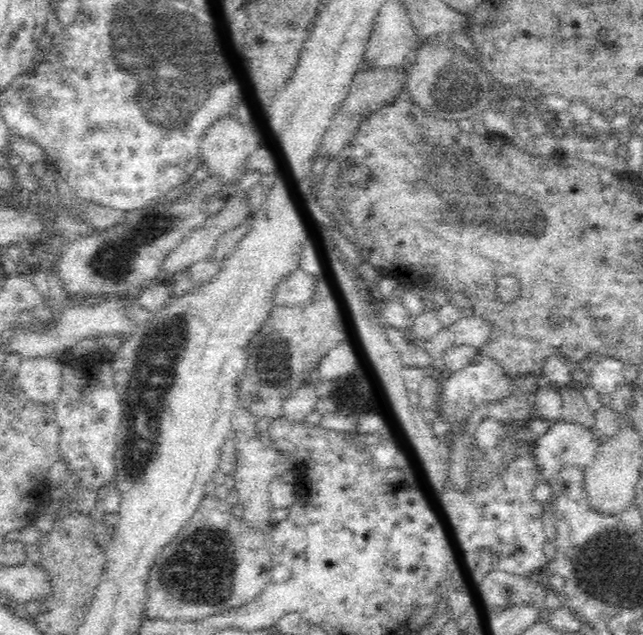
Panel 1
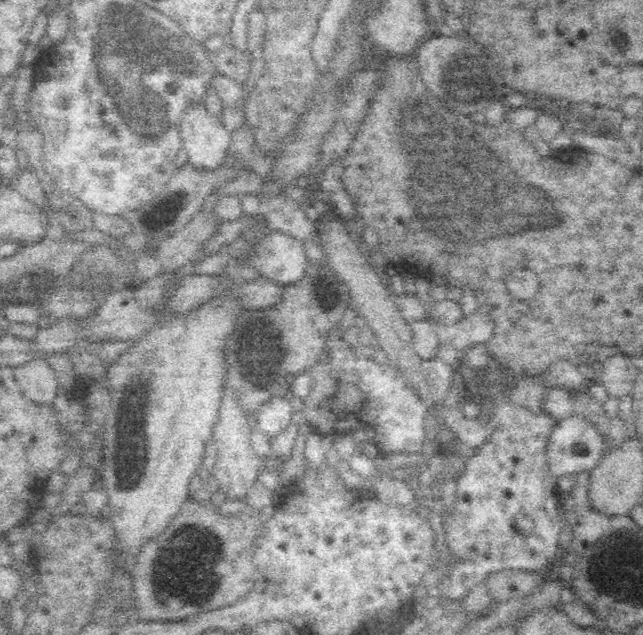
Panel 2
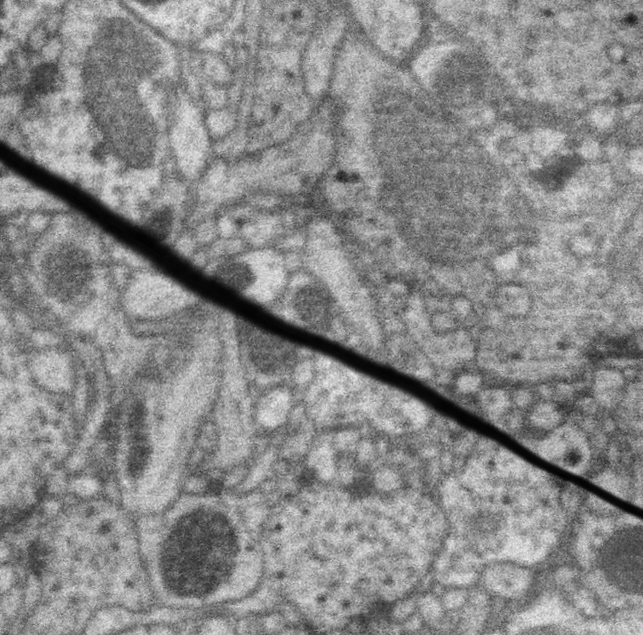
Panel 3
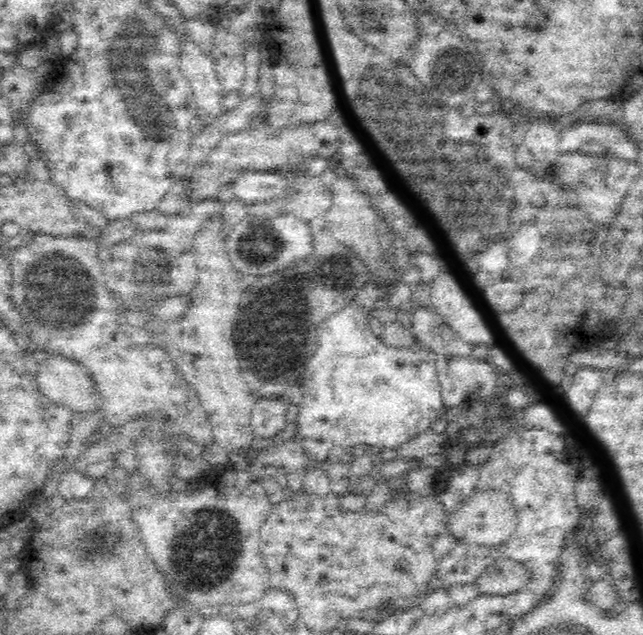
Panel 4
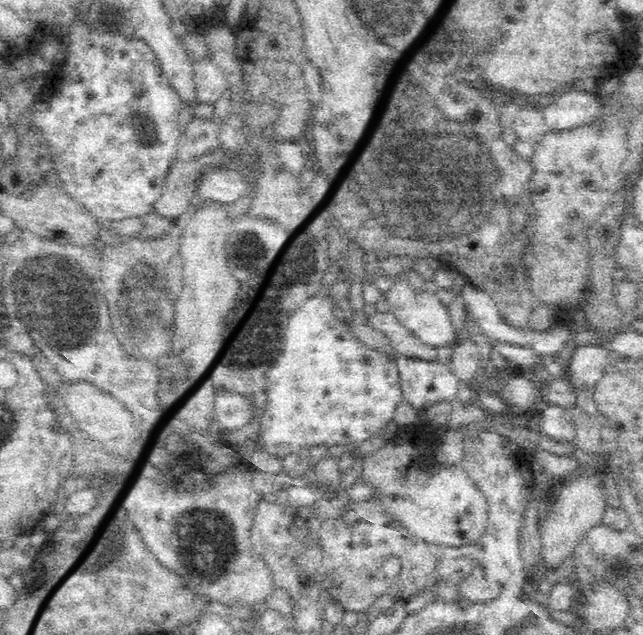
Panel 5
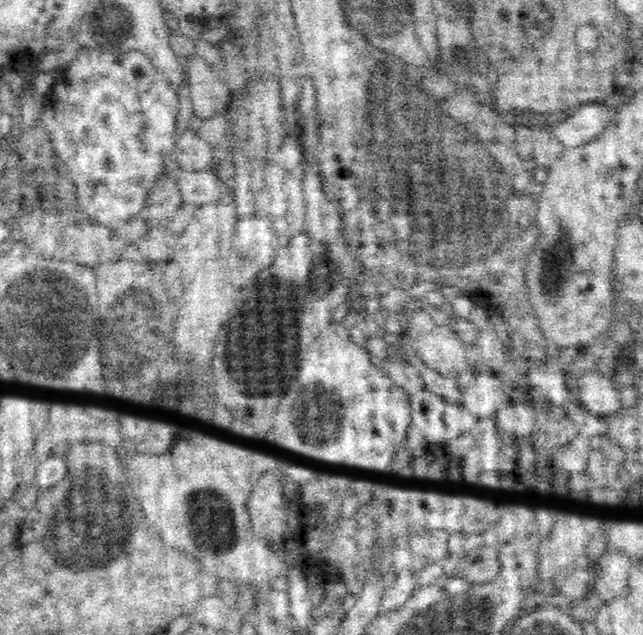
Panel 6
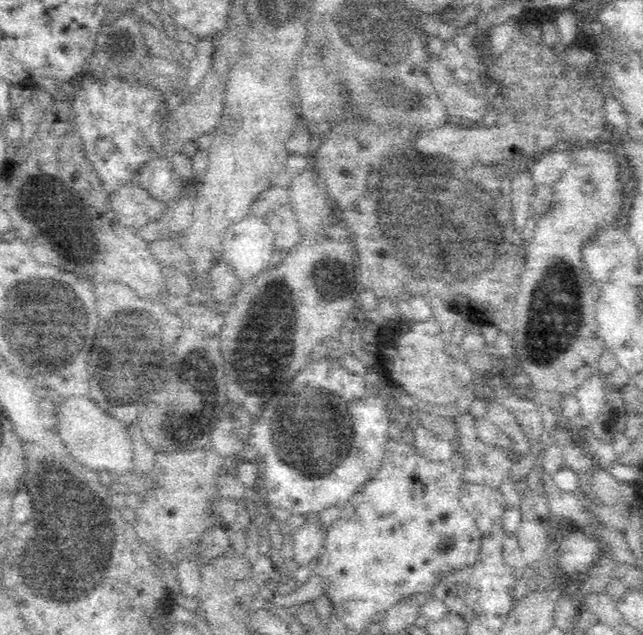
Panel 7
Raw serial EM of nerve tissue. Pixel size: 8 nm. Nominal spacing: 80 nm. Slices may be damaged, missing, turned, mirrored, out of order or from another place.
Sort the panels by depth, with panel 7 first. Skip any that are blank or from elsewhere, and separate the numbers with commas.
7, 6, 5, 4, 3, 2, 1

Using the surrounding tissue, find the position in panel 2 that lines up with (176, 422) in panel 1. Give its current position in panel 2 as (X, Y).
(166, 426)

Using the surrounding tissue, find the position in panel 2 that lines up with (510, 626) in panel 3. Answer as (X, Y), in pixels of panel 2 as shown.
(505, 634)

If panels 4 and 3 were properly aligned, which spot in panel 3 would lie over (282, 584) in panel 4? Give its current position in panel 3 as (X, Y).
(281, 580)

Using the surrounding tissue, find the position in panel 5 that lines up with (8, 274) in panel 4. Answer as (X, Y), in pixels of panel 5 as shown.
(5, 279)

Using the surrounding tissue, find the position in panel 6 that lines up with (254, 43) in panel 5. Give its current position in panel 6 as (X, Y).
(255, 50)

